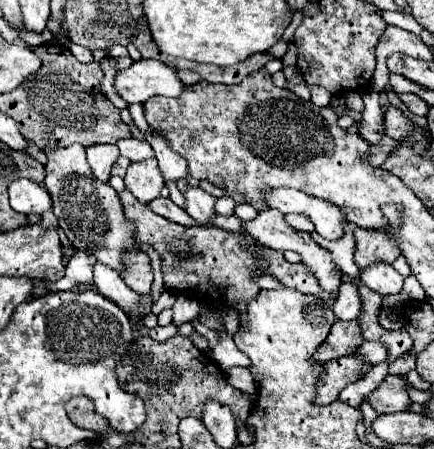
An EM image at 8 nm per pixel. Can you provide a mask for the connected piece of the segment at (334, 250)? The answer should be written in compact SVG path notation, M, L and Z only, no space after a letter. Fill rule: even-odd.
M344 222L344 235L336 241L329 241L316 232L312 232L311 236L314 242L329 250L333 261L343 274L354 276L360 280L360 270L354 262L355 240L353 232L356 227L354 224Z

